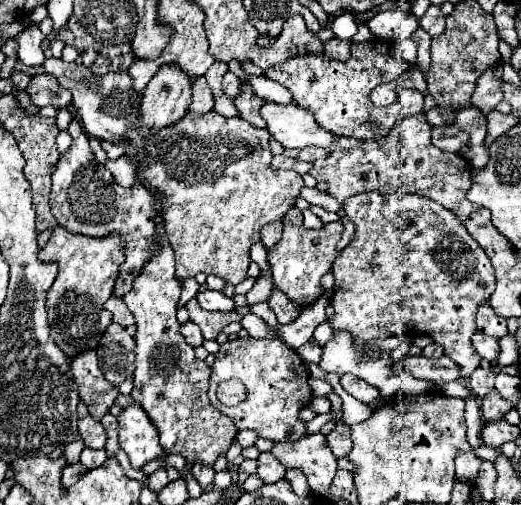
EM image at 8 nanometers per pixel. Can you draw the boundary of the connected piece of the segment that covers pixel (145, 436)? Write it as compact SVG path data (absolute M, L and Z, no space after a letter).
M136 402L130 404L122 414L118 416L118 436L120 446L128 454L132 468L140 470L144 464L152 460L162 460L168 452L160 446L158 430L144 412L142 406Z

